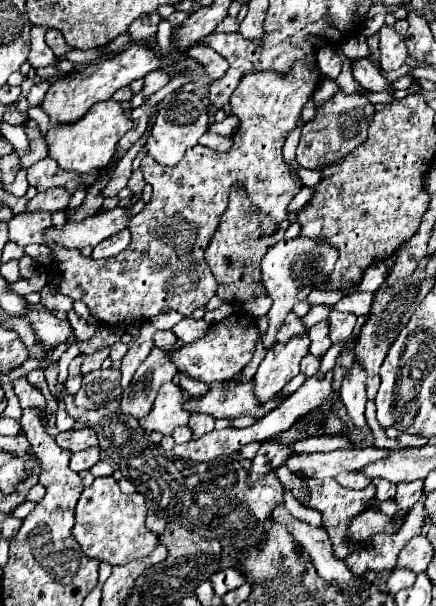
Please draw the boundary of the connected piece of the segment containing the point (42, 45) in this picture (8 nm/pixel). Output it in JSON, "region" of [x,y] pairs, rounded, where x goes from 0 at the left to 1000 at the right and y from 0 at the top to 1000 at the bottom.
{"region":[[[73,43],[69,59],[73,59],[73,83],[64,89],[64,102],[73,112],[92,112],[92,109],[128,109],[133,99],[128,92],[115,86],[101,56],[106,56],[106,43]]]}

